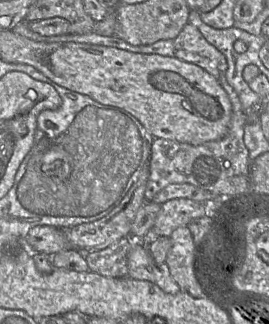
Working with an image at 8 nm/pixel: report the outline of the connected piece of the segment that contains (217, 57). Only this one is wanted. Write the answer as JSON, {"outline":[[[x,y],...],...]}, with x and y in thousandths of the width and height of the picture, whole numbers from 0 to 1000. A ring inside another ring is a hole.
{"outline":[[[691,74],[662,111],[643,123],[654,154],[717,160],[770,179],[781,198],[814,222],[829,225],[844,213],[836,173],[788,142],[714,74]]]}

